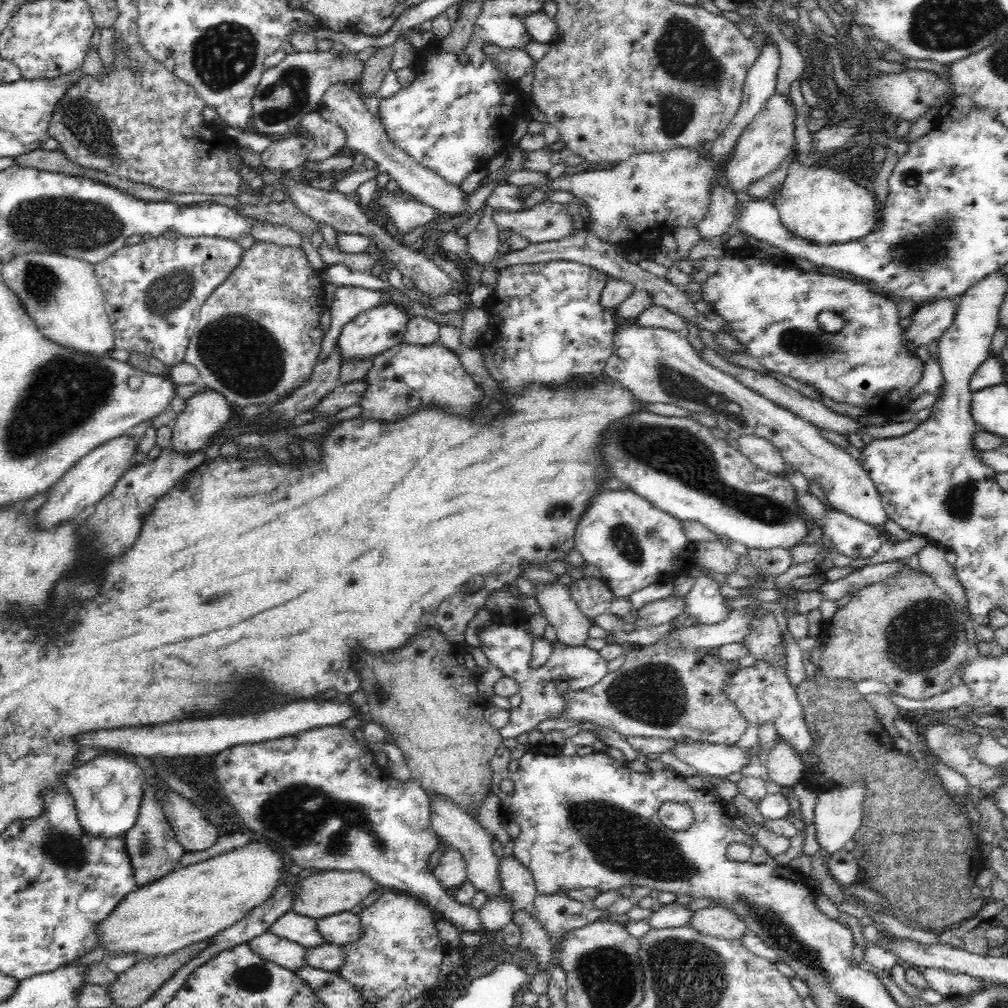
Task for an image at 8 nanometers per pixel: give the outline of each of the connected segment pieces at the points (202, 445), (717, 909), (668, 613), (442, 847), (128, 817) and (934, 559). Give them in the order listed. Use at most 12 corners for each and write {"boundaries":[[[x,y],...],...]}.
{"boundaries":[[[192,396],[171,426],[169,448],[192,458],[233,417],[224,396]],[[721,908],[696,910],[688,925],[713,938],[735,940],[747,932]],[[680,595],[636,609],[634,629],[668,623],[684,610]],[[436,836],[441,855],[433,876],[444,890],[460,887],[466,861]],[[110,750],[64,774],[90,836],[132,828],[149,776]],[[936,544],[916,555],[923,572],[949,596],[966,608],[955,568]]]}

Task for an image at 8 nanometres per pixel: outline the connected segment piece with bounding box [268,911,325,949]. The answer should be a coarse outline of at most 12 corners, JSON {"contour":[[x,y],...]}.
{"contour":[[292,911],[268,932],[306,949],[325,944],[316,919]]}

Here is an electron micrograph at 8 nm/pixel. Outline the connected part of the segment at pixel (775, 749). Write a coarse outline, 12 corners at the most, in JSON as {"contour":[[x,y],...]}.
{"contour":[[780,736],[770,749],[768,779],[795,786],[804,763]]}

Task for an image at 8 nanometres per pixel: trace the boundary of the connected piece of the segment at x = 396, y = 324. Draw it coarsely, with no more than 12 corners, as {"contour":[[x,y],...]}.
{"contour":[[395,303],[358,313],[339,330],[340,363],[400,344],[408,313]]}

